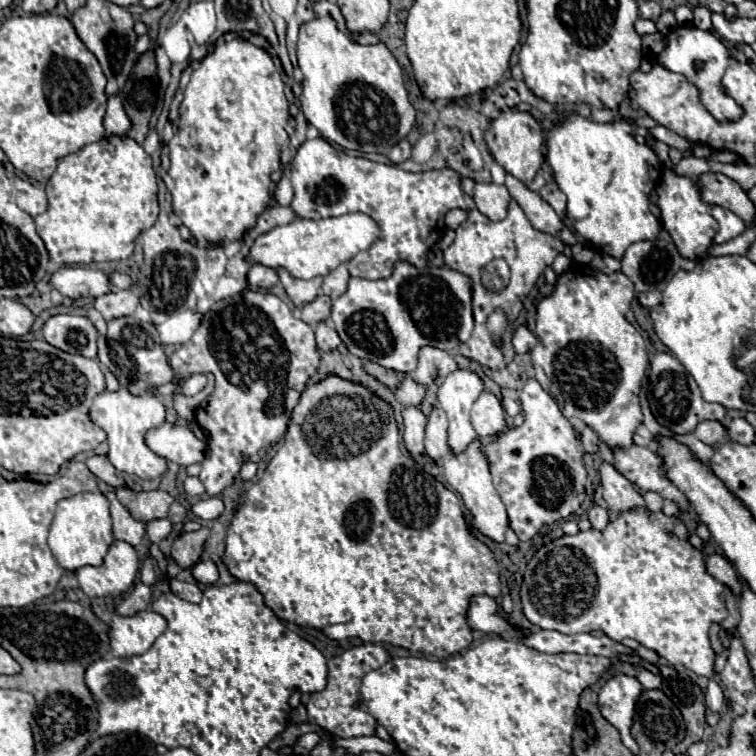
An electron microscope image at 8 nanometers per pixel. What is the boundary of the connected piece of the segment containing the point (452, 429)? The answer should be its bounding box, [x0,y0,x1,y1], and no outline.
[437,370,483,452]

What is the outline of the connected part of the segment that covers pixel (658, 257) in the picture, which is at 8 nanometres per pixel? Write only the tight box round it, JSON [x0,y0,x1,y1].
[621,240,695,292]

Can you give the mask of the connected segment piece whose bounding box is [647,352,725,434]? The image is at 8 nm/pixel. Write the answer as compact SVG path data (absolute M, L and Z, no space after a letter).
M669 352L655 354L649 372L649 404L655 418L667 426L673 434L687 434L695 430L701 420L723 420L725 408L721 404L711 404L701 398L701 390L693 376L683 368L683 364Z

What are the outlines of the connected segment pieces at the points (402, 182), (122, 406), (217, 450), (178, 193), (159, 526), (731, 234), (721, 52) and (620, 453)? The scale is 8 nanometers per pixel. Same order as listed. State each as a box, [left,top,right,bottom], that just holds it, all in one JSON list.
[[291,138,474,280],[89,388,167,480],[171,290,319,496],[169,40,289,246],[147,518,171,560],[711,206,747,244],[657,26,741,120],[613,444,687,508]]

